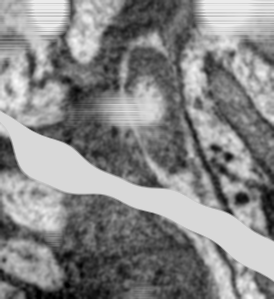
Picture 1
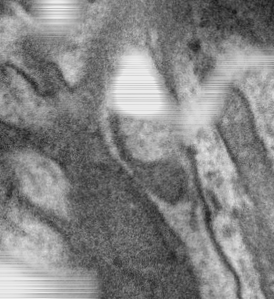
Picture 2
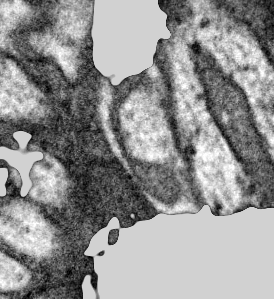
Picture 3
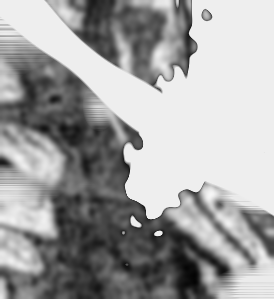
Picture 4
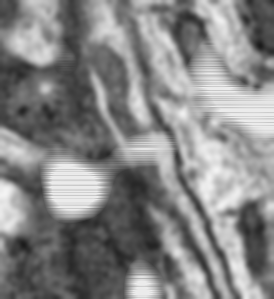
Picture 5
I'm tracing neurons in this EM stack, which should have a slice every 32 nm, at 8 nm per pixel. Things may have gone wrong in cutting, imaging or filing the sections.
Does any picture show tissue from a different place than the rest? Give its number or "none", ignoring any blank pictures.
none

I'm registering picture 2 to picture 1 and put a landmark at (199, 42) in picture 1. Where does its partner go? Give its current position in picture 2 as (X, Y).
(203, 63)

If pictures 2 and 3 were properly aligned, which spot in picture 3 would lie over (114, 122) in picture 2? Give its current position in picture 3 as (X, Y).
(116, 119)

